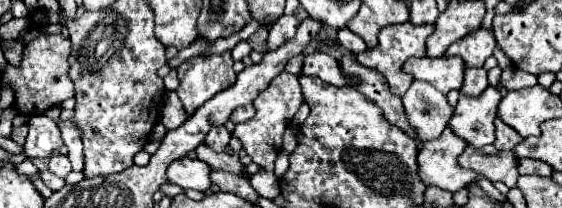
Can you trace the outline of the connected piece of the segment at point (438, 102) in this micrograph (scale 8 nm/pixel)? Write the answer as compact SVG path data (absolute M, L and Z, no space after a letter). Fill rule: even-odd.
M425 81L411 83L403 95L403 107L417 143L437 139L453 115L453 107L447 103L447 97Z

